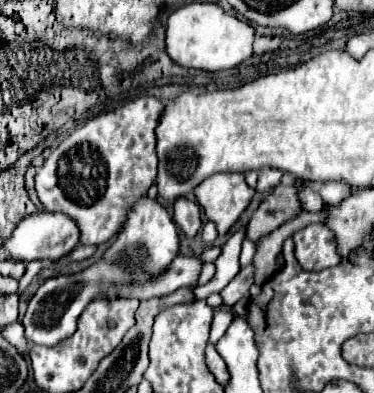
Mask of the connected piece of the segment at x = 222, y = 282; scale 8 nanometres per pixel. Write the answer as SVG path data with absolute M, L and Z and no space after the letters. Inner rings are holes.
M241 226L225 244L223 244L223 252L217 258L215 266L217 266L217 274L215 278L205 284L205 286L197 286L193 292L199 300L205 300L211 292L221 292L231 280L233 276L239 272L239 254L241 254L241 244L245 240L245 230L247 226Z

